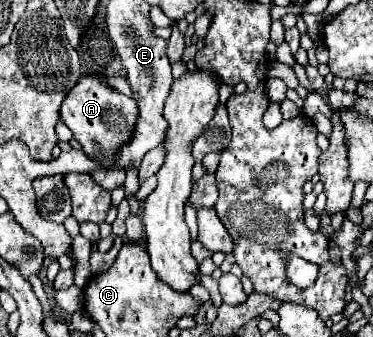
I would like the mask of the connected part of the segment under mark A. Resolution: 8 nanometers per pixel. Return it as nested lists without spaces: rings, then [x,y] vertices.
[[[83,76],[65,98],[61,106],[61,120],[69,126],[73,138],[83,146],[83,152],[99,160],[103,168],[111,170],[115,168],[115,158],[111,156],[111,152],[115,152],[119,144],[131,140],[131,132],[135,132],[137,110],[139,108],[133,98],[115,92],[97,76]]]

